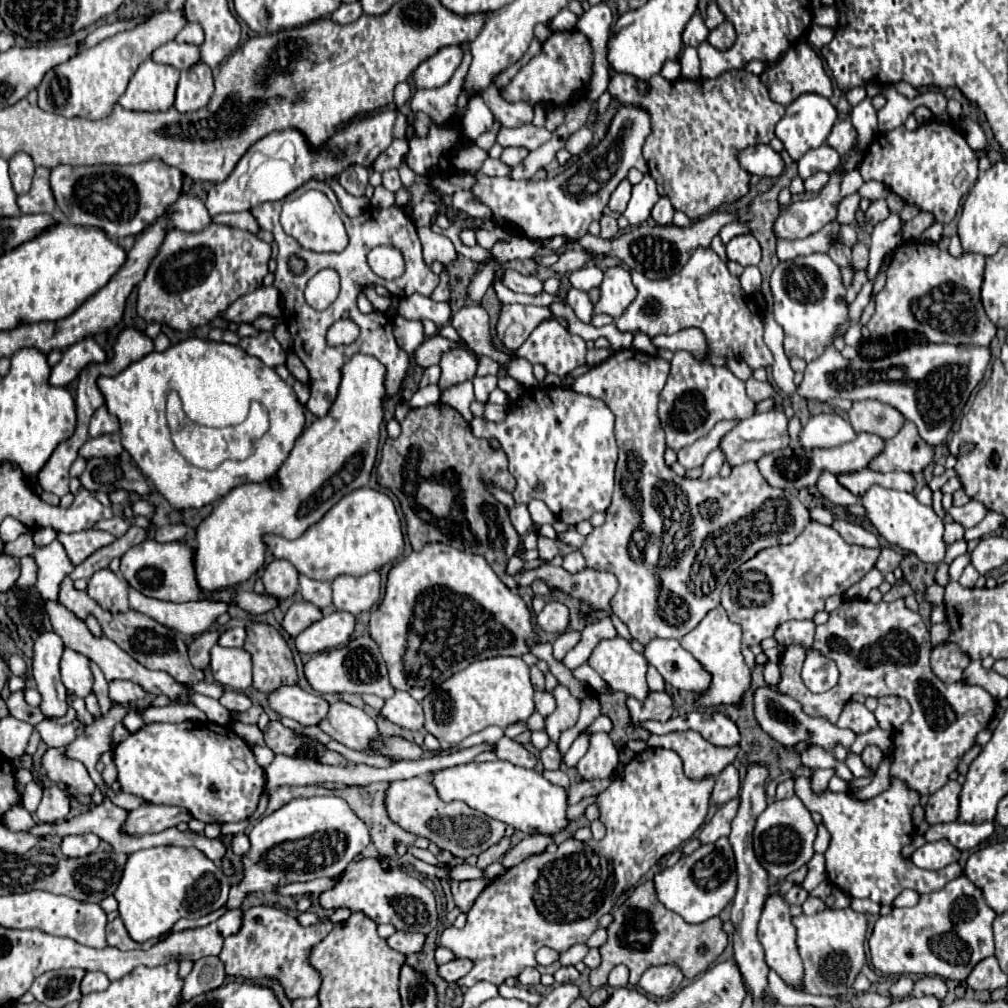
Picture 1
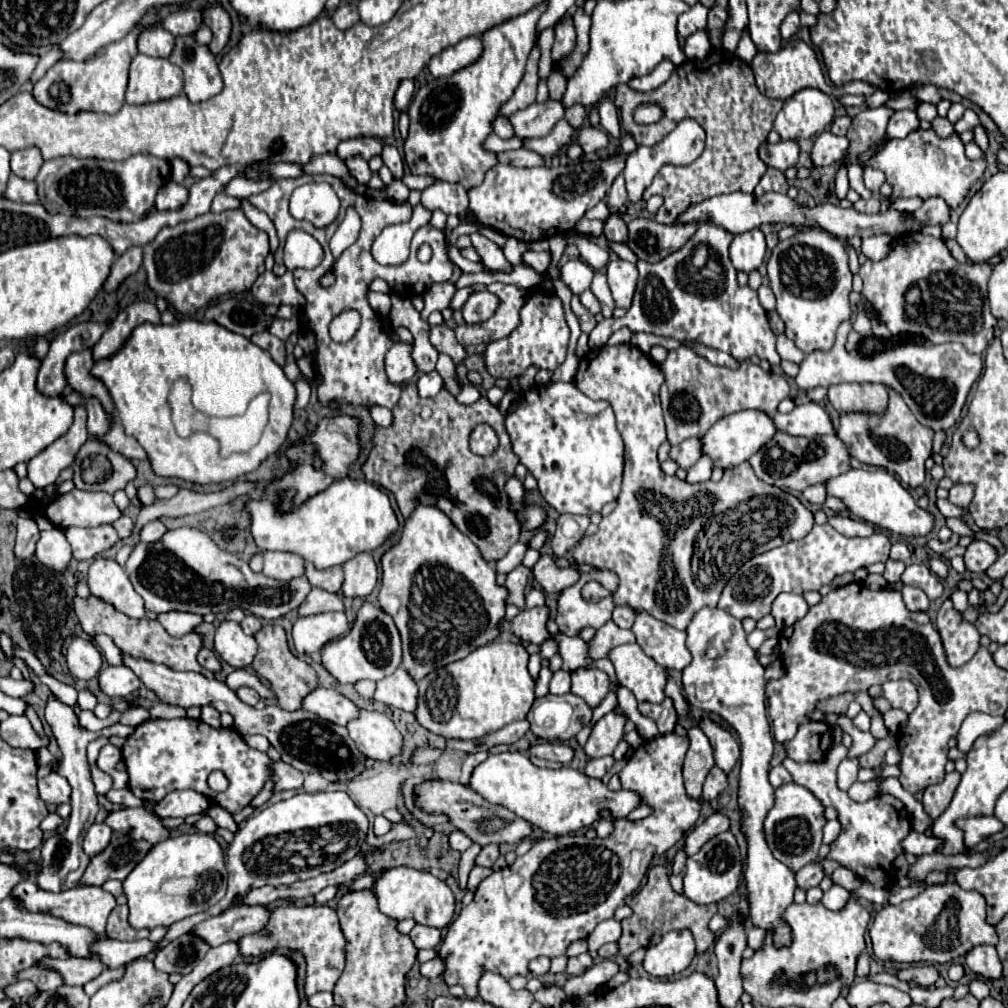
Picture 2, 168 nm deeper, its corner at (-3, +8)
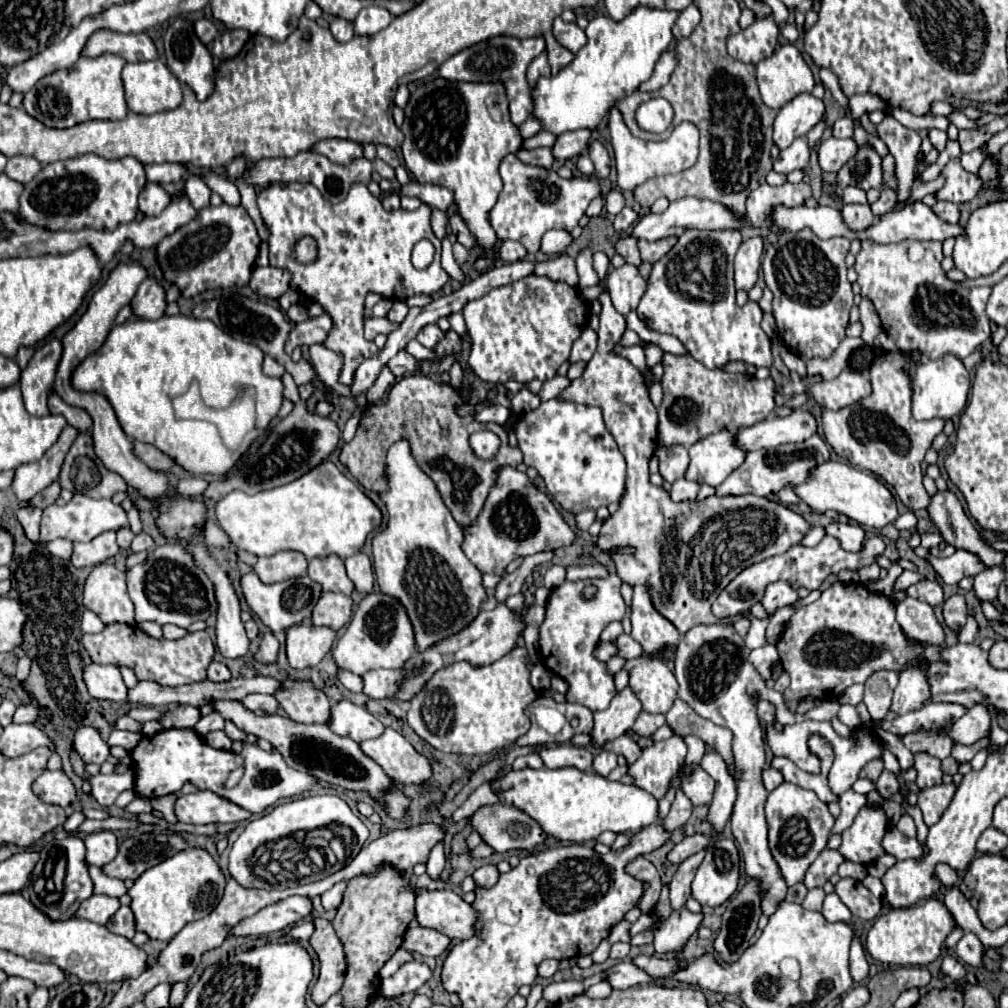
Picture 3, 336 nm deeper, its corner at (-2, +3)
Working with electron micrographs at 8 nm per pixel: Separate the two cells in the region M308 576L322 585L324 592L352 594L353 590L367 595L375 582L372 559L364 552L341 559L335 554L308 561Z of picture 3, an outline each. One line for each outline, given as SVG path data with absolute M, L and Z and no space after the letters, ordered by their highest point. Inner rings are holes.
M360 551L344 559L344 564L349 578L355 584L355 589L364 595L371 593L375 582L372 559Z
M335 554L308 561L308 576L322 585L322 593L341 592L350 595L356 590L354 582L346 572L344 559Z

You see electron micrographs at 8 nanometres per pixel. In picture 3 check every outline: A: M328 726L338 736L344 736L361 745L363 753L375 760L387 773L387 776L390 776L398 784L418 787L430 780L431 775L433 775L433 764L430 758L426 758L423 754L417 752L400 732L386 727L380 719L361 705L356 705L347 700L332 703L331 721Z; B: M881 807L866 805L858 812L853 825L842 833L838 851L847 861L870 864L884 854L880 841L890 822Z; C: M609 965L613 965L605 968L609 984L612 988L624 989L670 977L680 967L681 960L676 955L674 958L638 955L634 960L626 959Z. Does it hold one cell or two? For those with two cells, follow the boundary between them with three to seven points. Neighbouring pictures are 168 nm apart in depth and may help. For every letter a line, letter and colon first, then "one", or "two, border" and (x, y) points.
A: two, border (386, 727), (381, 735), (365, 739), (361, 744)
B: one
C: two, border (631, 960), (644, 969), (657, 979)

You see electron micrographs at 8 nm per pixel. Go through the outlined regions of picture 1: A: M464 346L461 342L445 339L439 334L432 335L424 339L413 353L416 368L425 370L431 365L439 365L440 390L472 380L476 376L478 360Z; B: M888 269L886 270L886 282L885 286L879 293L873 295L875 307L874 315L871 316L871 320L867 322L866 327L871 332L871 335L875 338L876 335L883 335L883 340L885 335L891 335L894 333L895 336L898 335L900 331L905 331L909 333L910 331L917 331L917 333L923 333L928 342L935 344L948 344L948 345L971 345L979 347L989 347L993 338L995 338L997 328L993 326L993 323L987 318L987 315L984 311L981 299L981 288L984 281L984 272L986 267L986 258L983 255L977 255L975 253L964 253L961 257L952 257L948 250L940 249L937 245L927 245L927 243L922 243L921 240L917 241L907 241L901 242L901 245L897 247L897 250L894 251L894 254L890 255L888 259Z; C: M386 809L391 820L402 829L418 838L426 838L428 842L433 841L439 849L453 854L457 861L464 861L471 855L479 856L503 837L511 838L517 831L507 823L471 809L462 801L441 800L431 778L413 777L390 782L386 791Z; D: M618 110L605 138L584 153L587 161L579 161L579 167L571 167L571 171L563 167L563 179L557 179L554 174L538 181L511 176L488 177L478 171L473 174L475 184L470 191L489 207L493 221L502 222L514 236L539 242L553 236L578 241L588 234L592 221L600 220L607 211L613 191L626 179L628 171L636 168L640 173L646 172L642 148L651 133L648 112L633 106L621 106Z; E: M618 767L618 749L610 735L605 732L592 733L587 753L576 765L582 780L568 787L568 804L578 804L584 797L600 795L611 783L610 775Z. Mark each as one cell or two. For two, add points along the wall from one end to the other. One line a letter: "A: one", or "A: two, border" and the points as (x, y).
A: two, border (462, 346), (454, 346), (447, 349), (440, 356), (438, 364)
B: one
C: one
D: one
E: two, border (609, 778), (595, 778), (582, 779)

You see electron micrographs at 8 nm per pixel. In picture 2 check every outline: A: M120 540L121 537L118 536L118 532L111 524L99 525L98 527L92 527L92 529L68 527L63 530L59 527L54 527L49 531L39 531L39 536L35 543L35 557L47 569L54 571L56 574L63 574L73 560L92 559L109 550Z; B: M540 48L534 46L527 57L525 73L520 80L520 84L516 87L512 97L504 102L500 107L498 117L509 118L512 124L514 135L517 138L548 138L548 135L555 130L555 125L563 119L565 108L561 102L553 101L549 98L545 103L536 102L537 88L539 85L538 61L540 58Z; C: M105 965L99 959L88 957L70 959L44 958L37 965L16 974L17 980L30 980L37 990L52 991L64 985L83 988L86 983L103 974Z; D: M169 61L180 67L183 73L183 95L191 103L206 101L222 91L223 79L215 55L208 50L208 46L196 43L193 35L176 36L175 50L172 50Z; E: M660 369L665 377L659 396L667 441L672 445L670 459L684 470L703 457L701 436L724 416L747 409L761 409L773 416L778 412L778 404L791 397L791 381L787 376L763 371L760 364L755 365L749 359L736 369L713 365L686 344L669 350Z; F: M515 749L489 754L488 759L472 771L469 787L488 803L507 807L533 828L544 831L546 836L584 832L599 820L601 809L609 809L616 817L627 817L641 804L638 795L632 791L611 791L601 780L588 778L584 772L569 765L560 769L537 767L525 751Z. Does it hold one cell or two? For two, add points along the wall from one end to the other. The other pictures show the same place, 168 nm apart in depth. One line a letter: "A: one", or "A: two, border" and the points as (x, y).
A: two, border (64, 530), (63, 534), (70, 545), (73, 559)
B: two, border (535, 102), (516, 110), (508, 117)
C: two, border (36, 965), (53, 968), (62, 976), (65, 984)
D: one
E: two, border (700, 437), (691, 436), (672, 446)
F: one

